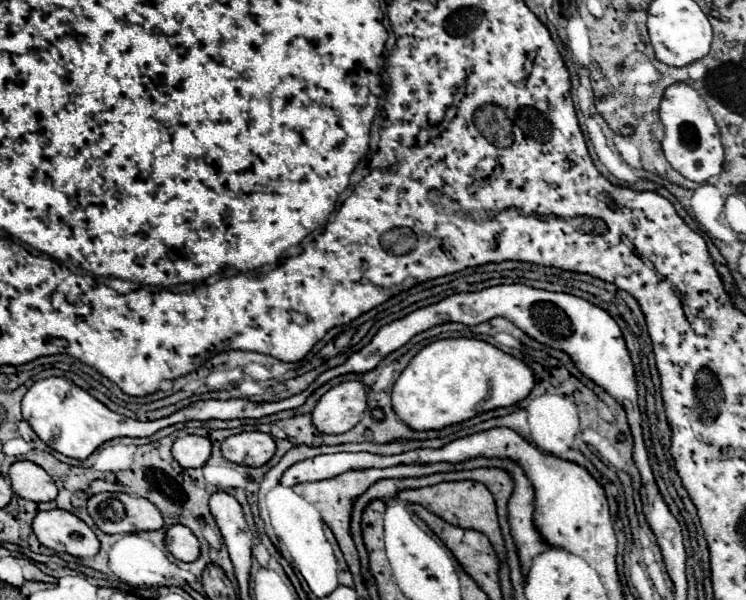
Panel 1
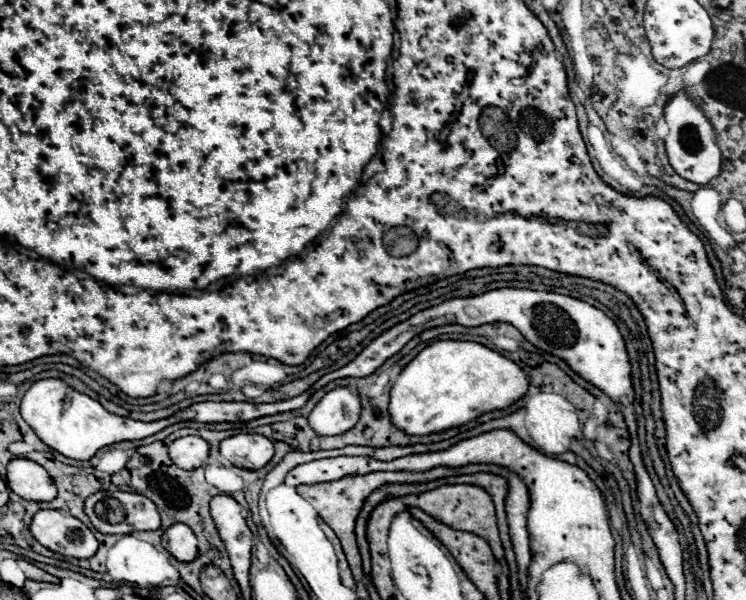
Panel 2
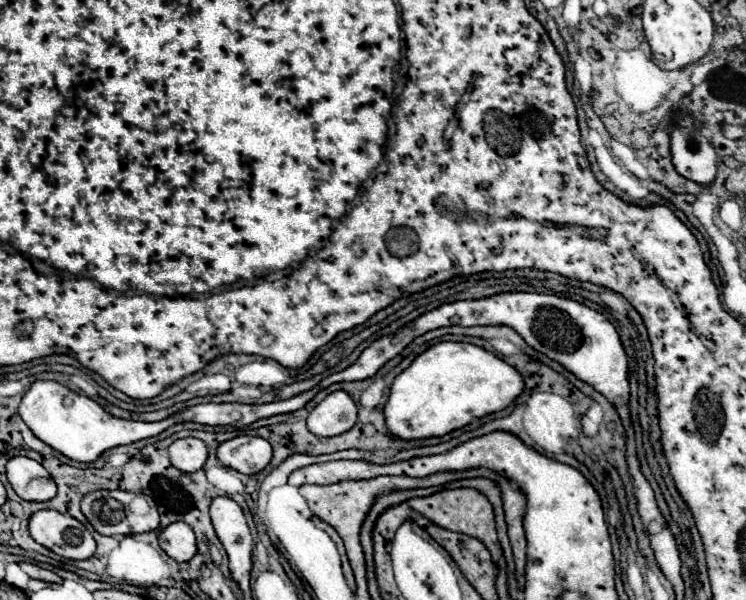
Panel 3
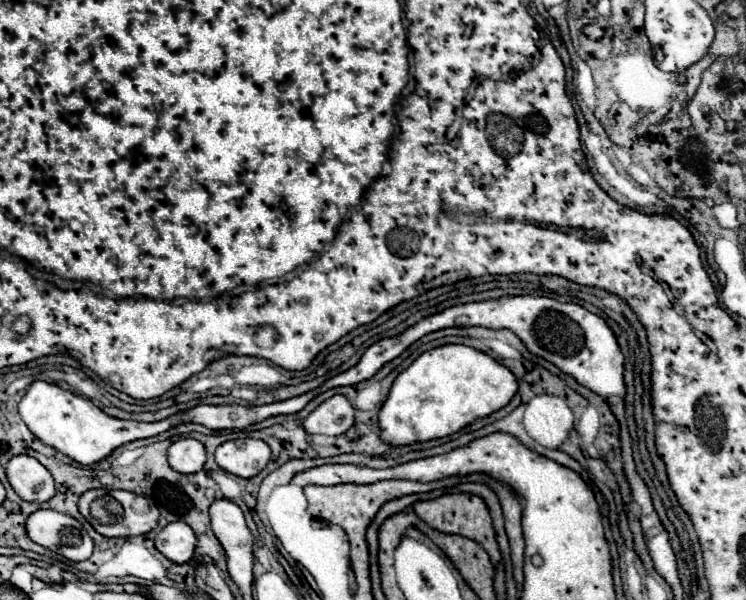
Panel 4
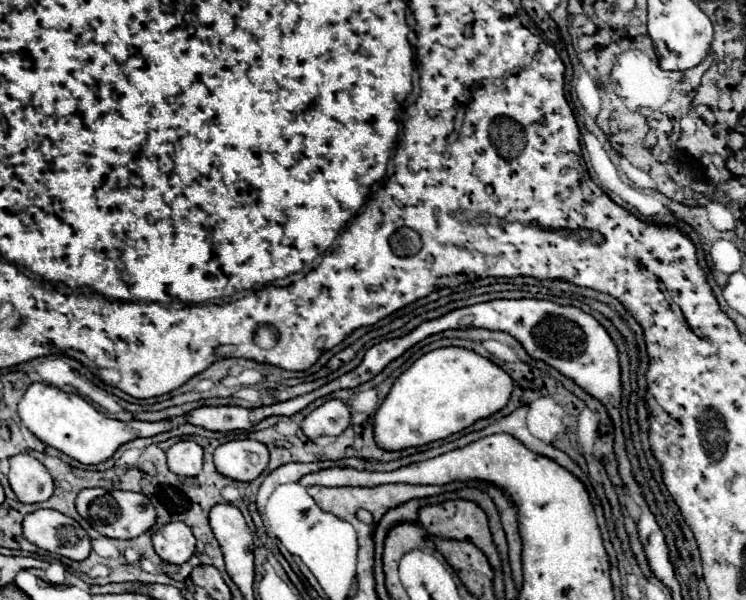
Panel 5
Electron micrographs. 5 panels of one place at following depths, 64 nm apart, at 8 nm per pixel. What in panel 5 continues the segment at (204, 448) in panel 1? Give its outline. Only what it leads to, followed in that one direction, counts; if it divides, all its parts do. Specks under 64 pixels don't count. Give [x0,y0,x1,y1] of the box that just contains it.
[168,440,202,476]

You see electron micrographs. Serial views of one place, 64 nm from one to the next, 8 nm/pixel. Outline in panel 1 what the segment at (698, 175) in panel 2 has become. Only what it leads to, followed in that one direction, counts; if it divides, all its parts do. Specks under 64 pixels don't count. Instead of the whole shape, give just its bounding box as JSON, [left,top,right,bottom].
[660,84,724,184]

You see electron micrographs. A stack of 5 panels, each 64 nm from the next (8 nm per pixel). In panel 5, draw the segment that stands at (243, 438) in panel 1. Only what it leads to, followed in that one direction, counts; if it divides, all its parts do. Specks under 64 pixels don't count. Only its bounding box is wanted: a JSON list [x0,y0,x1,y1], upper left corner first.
[214,440,268,482]

